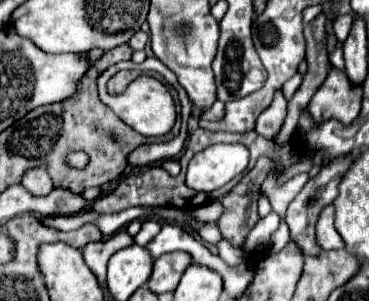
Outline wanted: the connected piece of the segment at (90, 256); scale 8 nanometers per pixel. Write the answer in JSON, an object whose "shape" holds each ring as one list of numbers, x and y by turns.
{"shape":[[122,229,122,231,114,233,112,237,108,237,104,241,98,241,98,243,88,243,82,249,84,261,94,271,94,275,98,277,98,283,100,285,104,285,104,281,106,281,106,263,108,263,108,259,116,251,120,251,124,247,130,247,132,243,134,243,134,239,128,235,126,229]]}

